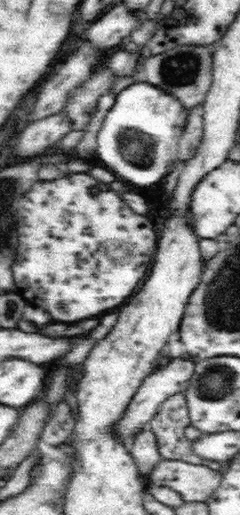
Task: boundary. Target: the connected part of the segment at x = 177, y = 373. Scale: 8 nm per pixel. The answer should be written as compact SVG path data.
M188 357L174 358L163 367L157 367L156 370L144 380L142 386L136 391L125 417L117 424L117 432L124 441L132 439L136 432L147 425L159 412L159 408L164 401L178 393L185 393L191 385L192 374L195 373L195 363Z

